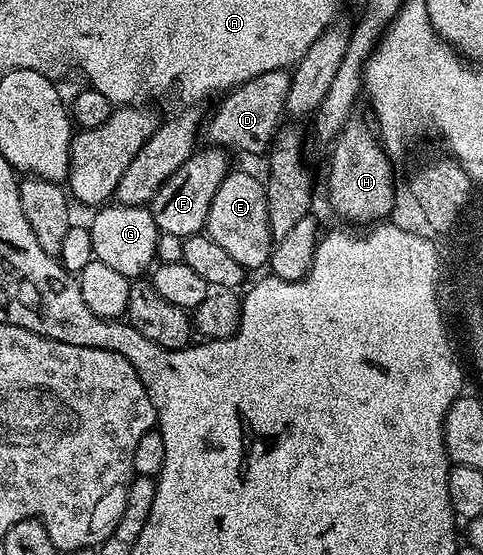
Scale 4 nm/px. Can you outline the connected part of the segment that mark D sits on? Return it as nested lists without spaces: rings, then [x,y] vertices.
[[[279,68],[278,70],[266,70],[266,74],[250,78],[246,83],[239,84],[237,88],[225,91],[219,97],[220,105],[216,108],[216,113],[212,117],[207,117],[206,132],[208,128],[209,145],[231,150],[236,152],[262,152],[269,151],[269,147],[273,142],[274,137],[281,127],[280,119],[285,119],[286,113],[286,94],[290,94],[290,82],[292,81],[291,71]]]

